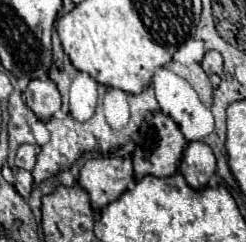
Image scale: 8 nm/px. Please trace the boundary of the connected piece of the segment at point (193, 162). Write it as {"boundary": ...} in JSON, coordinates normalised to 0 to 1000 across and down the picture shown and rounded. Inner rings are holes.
{"boundary":[[[772,587],[732,661],[732,719],[756,736],[756,752],[797,785],[837,777],[870,711],[878,661],[854,603],[829,587]]]}

